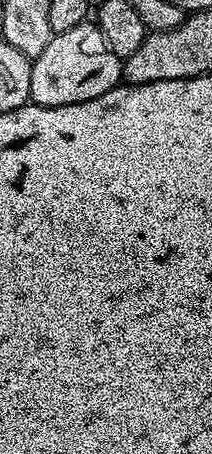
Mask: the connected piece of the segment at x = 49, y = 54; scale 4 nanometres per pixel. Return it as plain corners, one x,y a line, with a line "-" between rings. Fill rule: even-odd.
87,21
68,29
68,33
51,34
48,46
30,65
30,103
36,107
76,105
100,97
124,79
124,63
108,49
97,22

